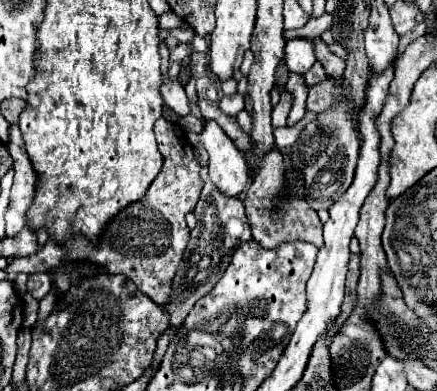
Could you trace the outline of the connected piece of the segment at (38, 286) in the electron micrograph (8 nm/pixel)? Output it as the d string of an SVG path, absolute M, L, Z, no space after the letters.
M33 273L27 279L27 291L35 297L35 299L43 299L49 291L51 291L51 279L47 273Z

